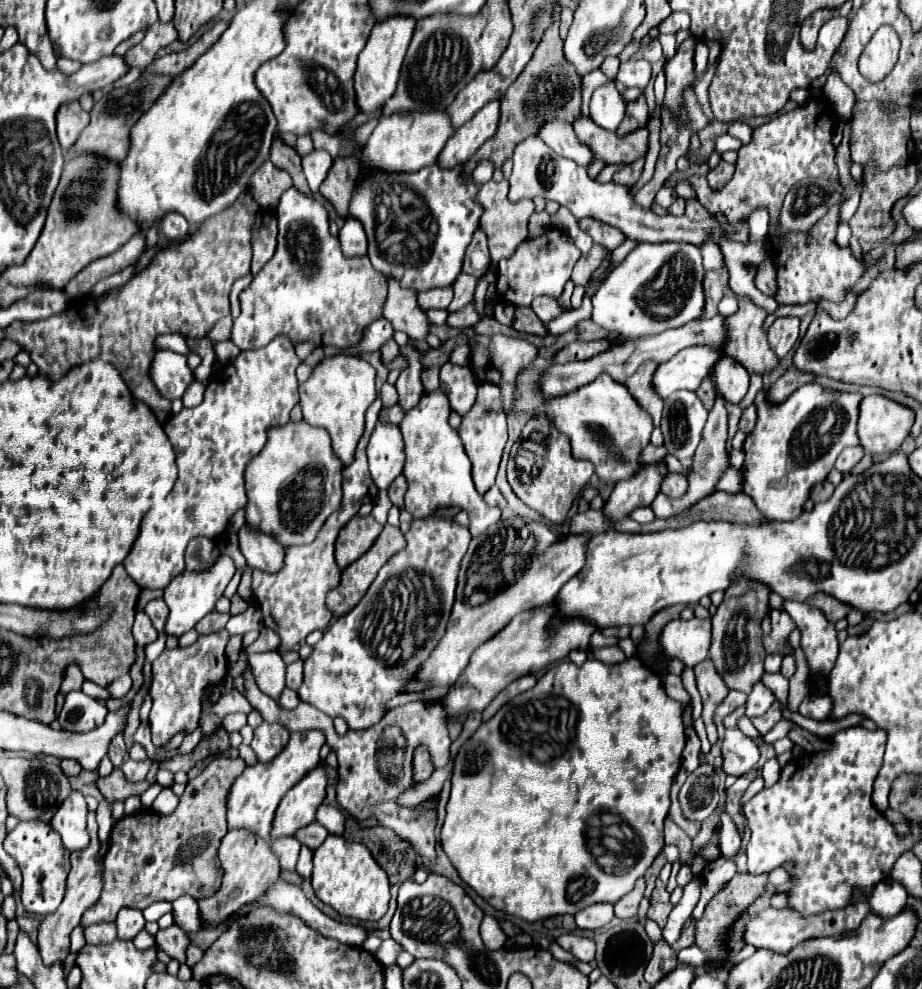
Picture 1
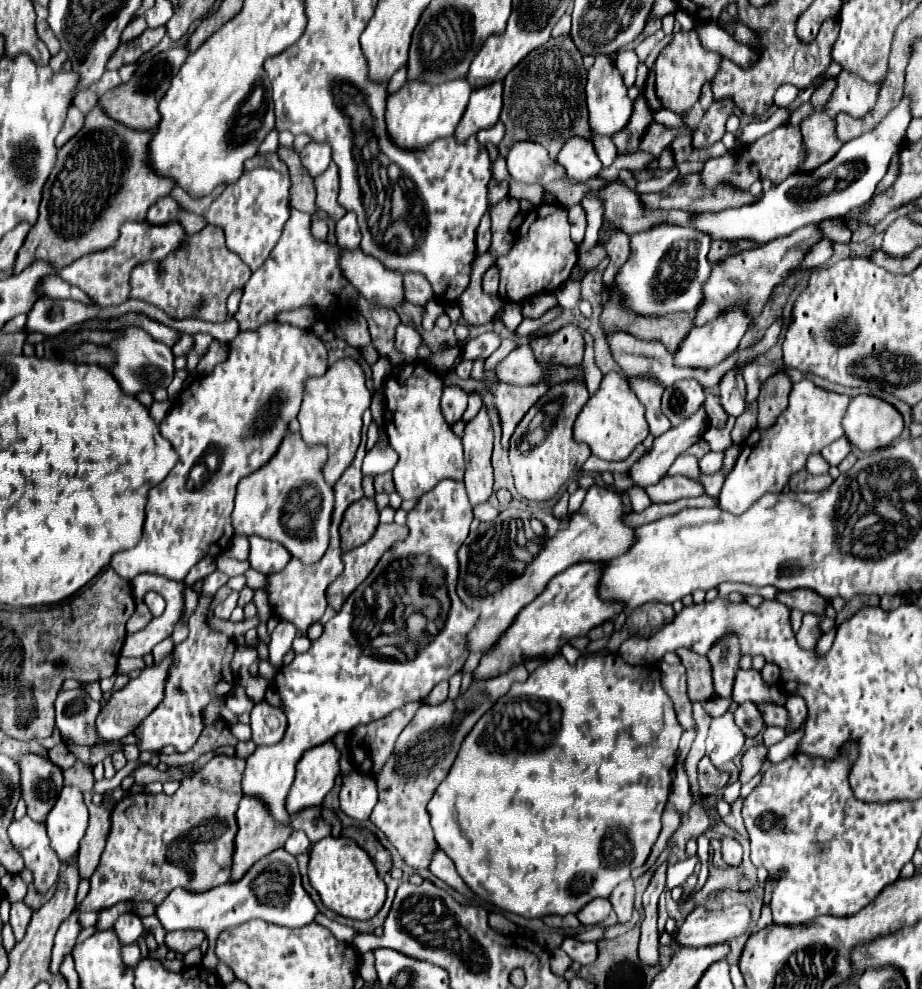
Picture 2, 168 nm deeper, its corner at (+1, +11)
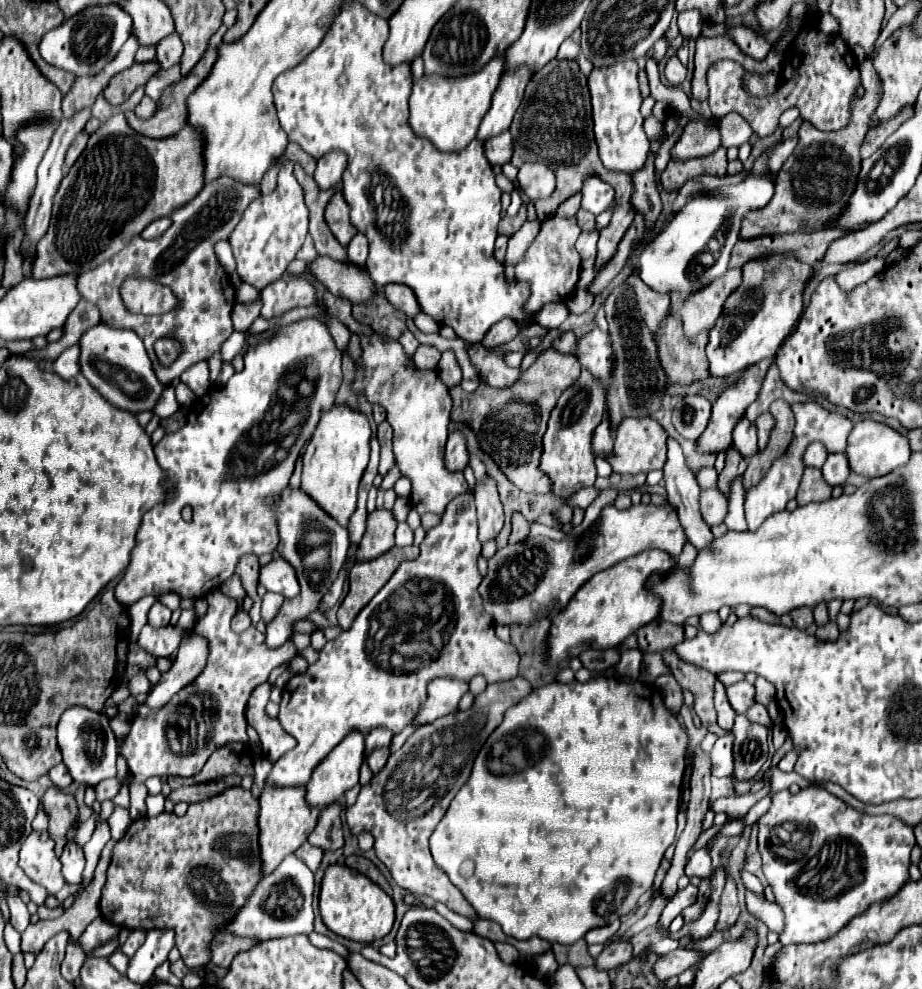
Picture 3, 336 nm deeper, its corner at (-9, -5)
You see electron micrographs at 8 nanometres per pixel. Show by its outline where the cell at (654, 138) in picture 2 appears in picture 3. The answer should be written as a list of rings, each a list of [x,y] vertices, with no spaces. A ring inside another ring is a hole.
[[[703,120],[689,122],[683,130],[683,136],[671,150],[673,160],[685,160],[693,156],[705,156],[715,152],[721,146],[721,134],[717,124],[709,124]]]

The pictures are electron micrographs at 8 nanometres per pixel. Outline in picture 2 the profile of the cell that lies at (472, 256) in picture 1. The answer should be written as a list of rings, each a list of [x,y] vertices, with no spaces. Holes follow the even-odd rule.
[[[485,214],[481,218],[481,224],[477,228],[475,244],[477,244],[477,256],[481,256],[481,254],[485,254],[489,250],[489,244],[491,244],[491,220],[489,220],[489,214]]]

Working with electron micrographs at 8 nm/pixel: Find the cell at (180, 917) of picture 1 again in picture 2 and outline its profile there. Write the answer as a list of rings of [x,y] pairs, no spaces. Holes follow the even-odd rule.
[[[279,848],[259,860],[243,880],[231,884],[223,884],[219,888],[211,888],[211,892],[187,892],[185,888],[175,888],[171,894],[163,900],[163,904],[157,906],[157,916],[167,932],[171,930],[203,930],[209,936],[209,948],[202,958],[202,965],[215,973],[219,960],[214,953],[217,936],[233,926],[241,926],[249,922],[251,918],[269,920],[279,926],[299,928],[305,924],[311,924],[315,916],[319,914],[319,908],[311,900],[311,896],[305,892],[301,884],[301,874],[297,868],[295,856],[285,852],[285,848]]]

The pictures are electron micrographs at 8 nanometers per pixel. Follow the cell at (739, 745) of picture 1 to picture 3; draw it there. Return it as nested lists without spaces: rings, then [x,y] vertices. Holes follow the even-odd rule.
[[[721,736],[711,750],[711,774],[717,778],[733,774],[733,736]]]

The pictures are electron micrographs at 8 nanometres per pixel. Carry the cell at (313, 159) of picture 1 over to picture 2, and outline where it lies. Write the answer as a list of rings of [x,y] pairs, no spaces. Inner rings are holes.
[[[311,142],[311,144],[307,144],[307,148],[303,148],[299,152],[299,156],[301,156],[303,166],[315,178],[329,166],[329,162],[331,162],[331,146],[321,144],[321,142]]]

